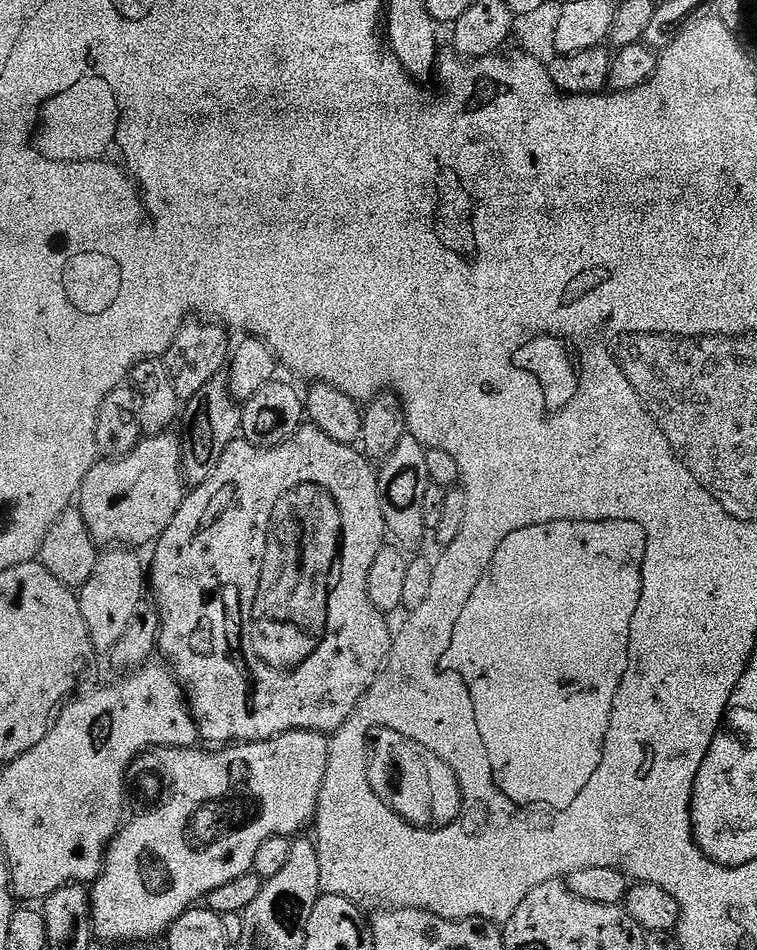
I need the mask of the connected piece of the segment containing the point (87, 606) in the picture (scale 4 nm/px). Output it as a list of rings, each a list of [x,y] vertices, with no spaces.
[[[108,550],[99,557],[94,566],[94,574],[90,574],[90,582],[79,589],[78,599],[82,618],[86,618],[86,630],[92,639],[92,647],[97,653],[111,654],[118,646],[118,638],[126,634],[126,626],[130,626],[130,618],[134,618],[134,610],[145,603],[146,568],[132,550]]]

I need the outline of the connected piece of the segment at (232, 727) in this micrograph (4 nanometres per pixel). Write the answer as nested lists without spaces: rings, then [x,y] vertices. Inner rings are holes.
[[[308,422],[308,423],[305,423],[305,424],[304,424],[304,425],[303,425],[303,426],[301,426],[301,428],[300,428],[300,429],[298,429],[298,431],[297,431],[297,432],[295,432],[295,433],[294,433],[294,435],[293,435],[293,436],[292,436],[292,437],[291,437],[291,438],[290,438],[290,439],[288,439],[288,441],[287,441],[287,442],[286,442],[286,443],[285,443],[285,444],[279,444],[279,445],[278,445],[278,446],[274,446],[274,447],[273,447],[273,448],[259,448],[259,447],[258,447],[258,446],[254,446],[254,445],[253,445],[253,444],[251,444],[251,443],[250,443],[250,442],[246,442],[246,441],[245,441],[245,440],[243,440],[243,439],[242,439],[242,438],[237,438],[237,440],[235,440],[235,441],[234,441],[234,442],[230,442],[230,446],[226,446],[226,454],[222,454],[222,462],[218,462],[218,470],[214,470],[214,474],[210,474],[210,478],[206,478],[206,482],[202,482],[202,483],[201,483],[201,484],[197,484],[197,485],[195,485],[195,487],[193,487],[193,488],[192,488],[192,489],[191,489],[191,491],[189,491],[189,492],[188,492],[188,493],[187,493],[187,495],[185,495],[185,497],[184,497],[184,501],[183,501],[183,502],[182,502],[182,506],[181,506],[181,507],[180,507],[180,509],[179,509],[179,510],[178,510],[178,514],[174,514],[174,522],[170,522],[170,526],[166,526],[166,530],[165,530],[165,531],[164,531],[164,532],[163,532],[163,533],[162,533],[162,535],[160,535],[160,539],[159,539],[159,540],[157,540],[157,541],[156,541],[156,543],[155,543],[155,545],[154,545],[154,551],[156,551],[156,553],[154,553],[154,554],[153,554],[153,556],[152,556],[152,568],[151,568],[151,564],[150,564],[150,588],[151,588],[151,591],[152,591],[152,588],[153,588],[153,590],[154,590],[154,591],[156,591],[156,600],[155,600],[155,599],[154,599],[154,607],[155,607],[155,609],[156,609],[156,611],[157,611],[157,612],[159,612],[159,614],[160,614],[160,642],[159,642],[159,645],[158,645],[158,652],[159,652],[159,655],[160,655],[160,656],[161,656],[161,657],[162,657],[162,656],[163,656],[163,655],[164,655],[164,656],[165,656],[165,658],[164,658],[164,657],[163,657],[163,659],[164,659],[164,660],[165,660],[165,661],[167,661],[167,663],[168,663],[168,664],[169,664],[169,665],[171,665],[171,667],[172,667],[172,668],[173,668],[173,669],[174,669],[174,671],[175,671],[175,673],[176,673],[176,675],[177,675],[177,677],[179,677],[179,679],[180,679],[180,680],[181,680],[181,681],[182,681],[182,683],[183,683],[183,685],[184,685],[184,687],[185,687],[185,689],[186,689],[186,692],[187,692],[187,695],[188,695],[188,696],[189,696],[189,697],[190,697],[190,707],[191,707],[191,709],[192,709],[192,711],[193,711],[193,713],[194,713],[194,715],[195,715],[195,718],[196,718],[196,727],[197,727],[197,728],[199,728],[199,730],[200,730],[200,740],[201,740],[201,741],[204,741],[204,742],[206,742],[206,740],[209,740],[209,742],[210,742],[210,743],[212,743],[212,744],[209,744],[209,745],[212,745],[212,746],[228,746],[228,745],[231,745],[231,744],[232,744],[232,743],[233,743],[233,742],[251,742],[251,741],[254,741],[254,740],[273,740],[273,738],[275,738],[275,736],[281,736],[281,735],[282,735],[282,734],[286,734],[286,733],[287,733],[287,732],[323,732],[323,733],[325,733],[325,734],[334,734],[334,733],[335,733],[335,732],[336,732],[336,731],[338,731],[338,729],[340,729],[340,728],[341,728],[341,727],[342,727],[342,725],[343,725],[343,724],[345,724],[345,722],[347,722],[347,720],[349,720],[349,719],[350,719],[350,718],[351,718],[351,716],[352,716],[352,715],[353,715],[353,714],[354,714],[354,710],[355,710],[355,709],[356,709],[356,707],[358,707],[358,705],[359,705],[359,704],[360,704],[360,699],[361,699],[361,698],[363,698],[363,696],[364,696],[364,695],[365,695],[365,694],[366,694],[366,693],[367,693],[367,692],[368,692],[368,691],[369,691],[369,690],[370,690],[370,686],[371,686],[371,685],[372,685],[372,684],[373,684],[373,683],[374,683],[374,682],[375,682],[375,681],[376,681],[376,679],[378,679],[378,677],[380,677],[380,674],[381,674],[381,672],[383,672],[383,671],[384,671],[384,669],[385,669],[385,667],[386,667],[386,665],[387,665],[387,663],[388,663],[388,655],[389,655],[389,654],[390,654],[390,650],[391,650],[391,649],[392,649],[392,642],[393,642],[393,639],[394,639],[394,632],[393,632],[393,629],[391,629],[391,630],[390,630],[390,629],[388,629],[388,624],[387,624],[387,622],[386,622],[386,621],[384,621],[384,620],[387,620],[387,619],[386,619],[386,616],[385,616],[385,613],[383,613],[383,612],[379,612],[379,611],[378,611],[378,610],[377,610],[377,608],[375,608],[375,607],[374,607],[374,605],[373,605],[373,604],[372,604],[372,603],[371,603],[371,602],[370,602],[370,598],[369,598],[369,597],[368,597],[368,595],[367,595],[367,594],[366,594],[366,578],[367,578],[367,576],[369,576],[369,574],[370,574],[370,566],[371,566],[371,564],[373,564],[373,563],[374,563],[374,558],[378,558],[378,550],[379,550],[379,549],[380,549],[380,548],[382,548],[382,547],[385,547],[385,544],[386,544],[386,529],[385,529],[385,526],[384,526],[384,515],[383,515],[383,514],[382,514],[382,502],[381,502],[381,501],[380,501],[380,498],[381,498],[381,495],[382,495],[382,484],[379,484],[379,482],[378,482],[378,481],[376,481],[376,472],[375,472],[375,470],[377,470],[377,469],[376,469],[376,468],[375,468],[375,467],[374,467],[374,464],[373,464],[373,463],[372,463],[372,461],[371,461],[371,460],[369,460],[369,459],[368,459],[368,457],[366,457],[366,456],[365,456],[365,454],[364,454],[364,452],[363,452],[363,451],[360,451],[360,450],[357,450],[357,449],[356,449],[356,448],[355,448],[355,447],[353,447],[353,445],[351,445],[351,444],[343,444],[343,443],[342,443],[342,442],[334,442],[334,438],[329,438],[329,436],[328,436],[328,435],[326,435],[326,434],[322,434],[322,430],[318,430],[318,429],[317,429],[317,428],[316,428],[316,426],[315,426],[315,424],[313,424],[313,423],[311,423],[311,422]]]

